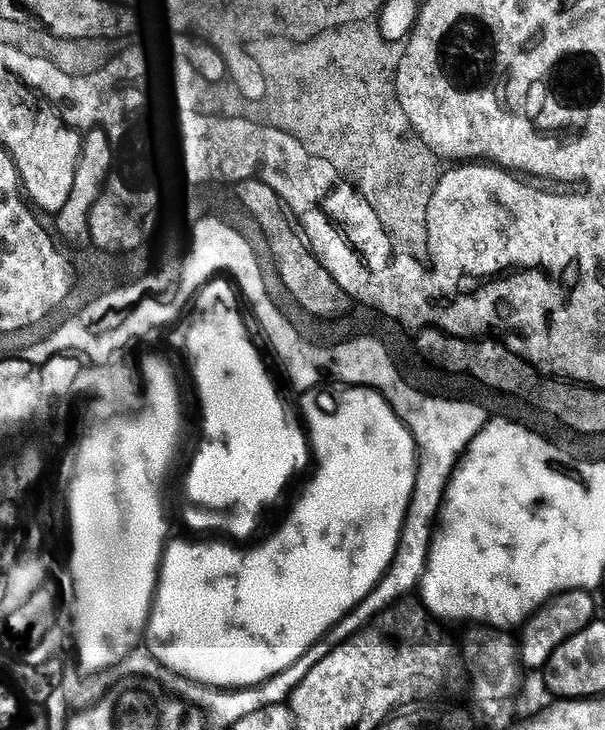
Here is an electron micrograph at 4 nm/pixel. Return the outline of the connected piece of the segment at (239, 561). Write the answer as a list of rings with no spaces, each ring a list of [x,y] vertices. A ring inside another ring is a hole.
[[[365,386],[348,387],[348,396],[336,396],[336,400],[332,400],[332,396],[308,396],[305,401],[305,407],[308,408],[309,419],[312,420],[312,432],[316,432],[316,447],[320,448],[321,464],[324,464],[324,468],[321,468],[320,480],[316,480],[316,484],[312,485],[312,492],[308,492],[308,500],[304,500],[303,503],[300,504],[300,508],[294,510],[294,514],[290,514],[289,517],[285,518],[285,525],[283,527],[283,532],[280,532],[280,536],[277,536],[276,540],[272,540],[272,544],[268,544],[268,548],[258,546],[257,548],[247,548],[244,552],[242,550],[227,552],[226,548],[184,548],[184,544],[176,544],[176,548],[166,548],[164,553],[164,559],[160,570],[160,582],[156,586],[156,599],[152,606],[152,619],[148,621],[147,635],[150,637],[150,640],[152,636],[152,648],[156,651],[157,658],[160,659],[166,667],[173,668],[178,675],[189,676],[190,679],[197,680],[200,684],[213,684],[213,689],[216,690],[252,688],[256,684],[264,684],[270,678],[274,678],[279,672],[286,670],[286,666],[294,666],[294,662],[298,662],[298,658],[302,658],[302,654],[306,654],[318,641],[323,640],[335,624],[340,620],[345,620],[346,617],[377,588],[380,584],[380,579],[386,575],[388,567],[392,565],[392,560],[395,558],[396,551],[400,545],[403,519],[407,514],[405,505],[409,505],[412,502],[412,494],[416,489],[416,466],[418,463],[416,443],[408,439],[408,435],[405,435],[406,425],[396,416],[396,412],[382,395]]]

